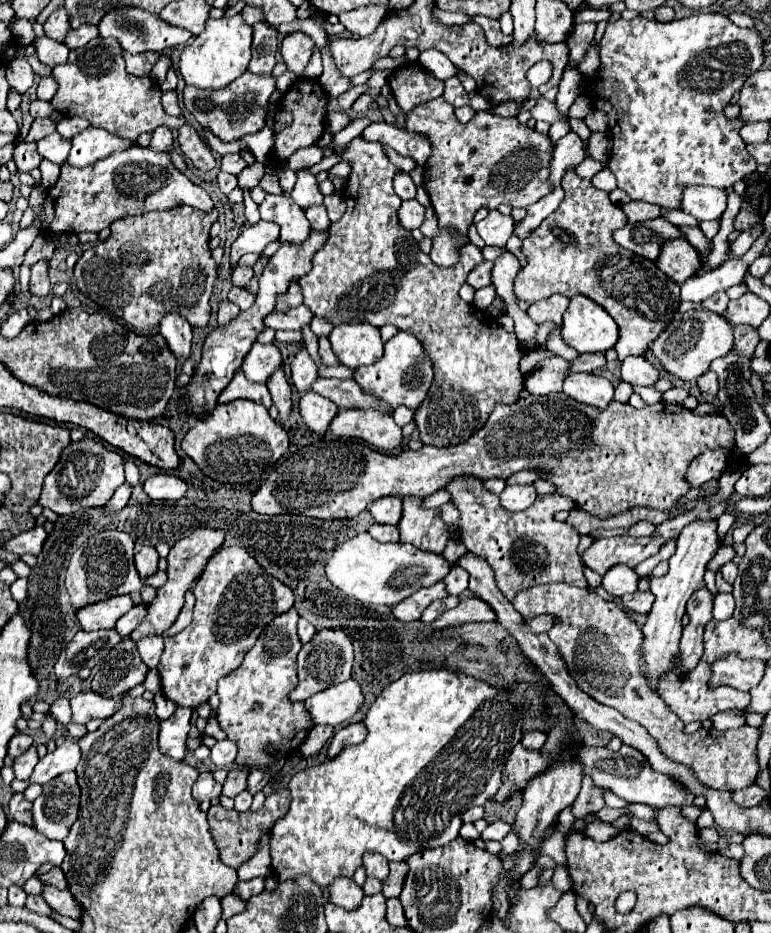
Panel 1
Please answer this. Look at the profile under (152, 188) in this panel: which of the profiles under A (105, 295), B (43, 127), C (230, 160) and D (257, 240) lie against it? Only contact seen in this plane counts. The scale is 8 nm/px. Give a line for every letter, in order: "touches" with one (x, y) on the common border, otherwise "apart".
A: touches (162, 210)
B: apart
C: apart
D: apart

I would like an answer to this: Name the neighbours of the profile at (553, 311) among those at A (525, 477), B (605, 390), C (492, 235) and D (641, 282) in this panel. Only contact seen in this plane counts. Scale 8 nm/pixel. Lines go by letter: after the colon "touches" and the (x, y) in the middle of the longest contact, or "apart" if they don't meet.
A: apart
B: apart
C: apart
D: touches (551, 295)

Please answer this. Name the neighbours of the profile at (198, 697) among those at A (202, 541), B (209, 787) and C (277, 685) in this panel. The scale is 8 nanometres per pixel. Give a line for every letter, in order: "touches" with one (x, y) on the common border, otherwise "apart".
A: touches (205, 565)
B: apart
C: touches (250, 648)

